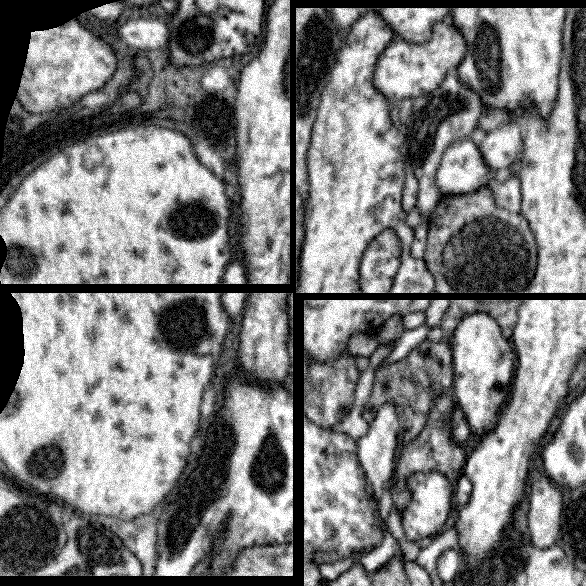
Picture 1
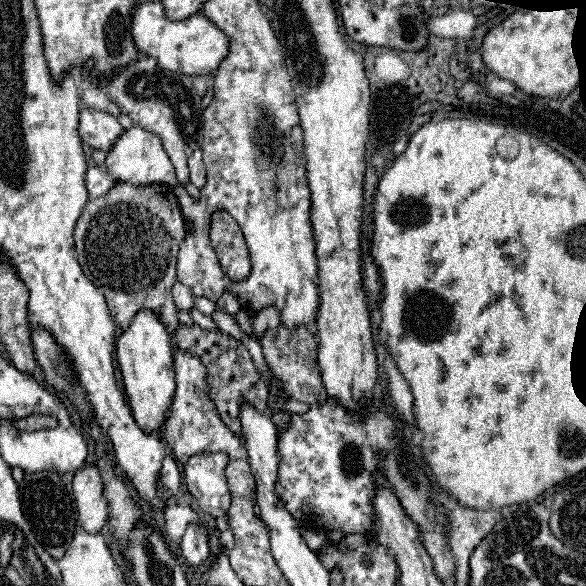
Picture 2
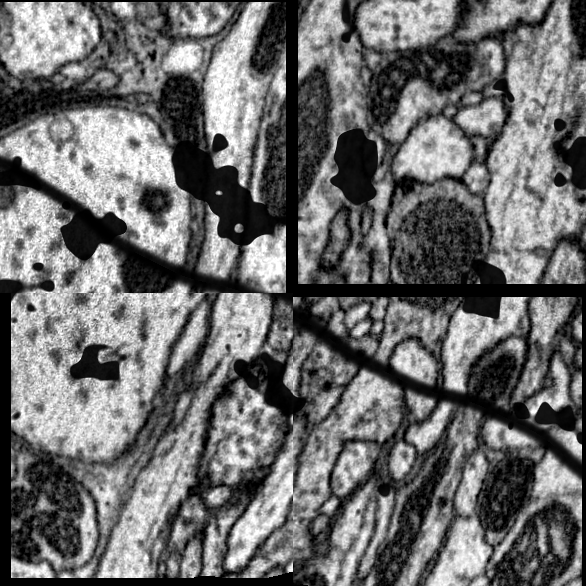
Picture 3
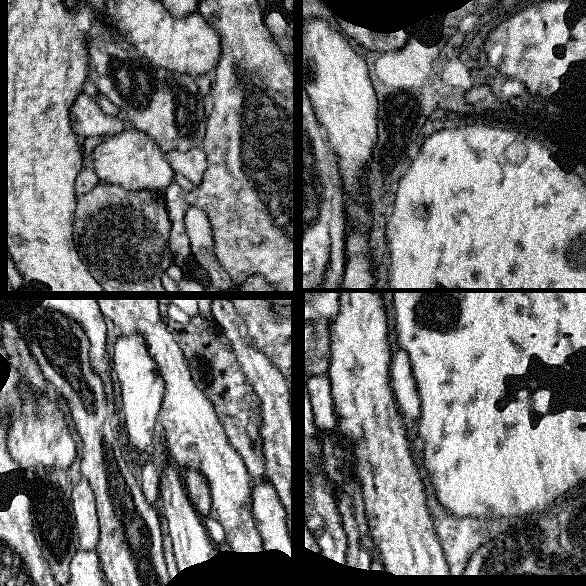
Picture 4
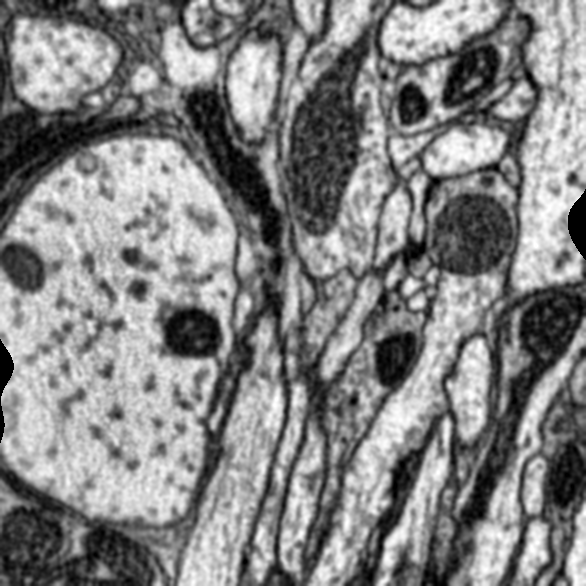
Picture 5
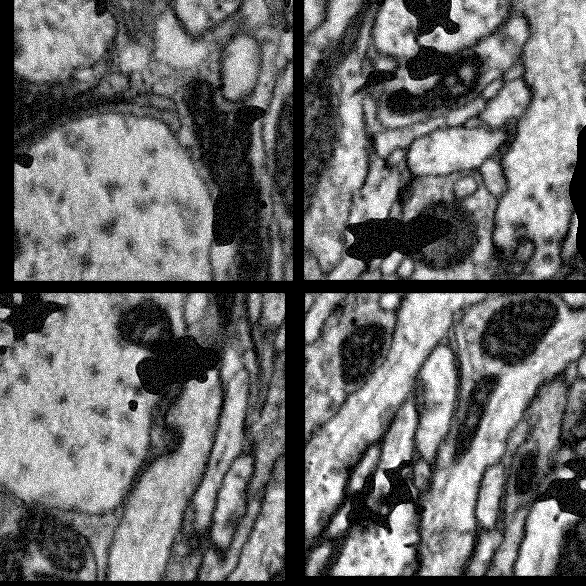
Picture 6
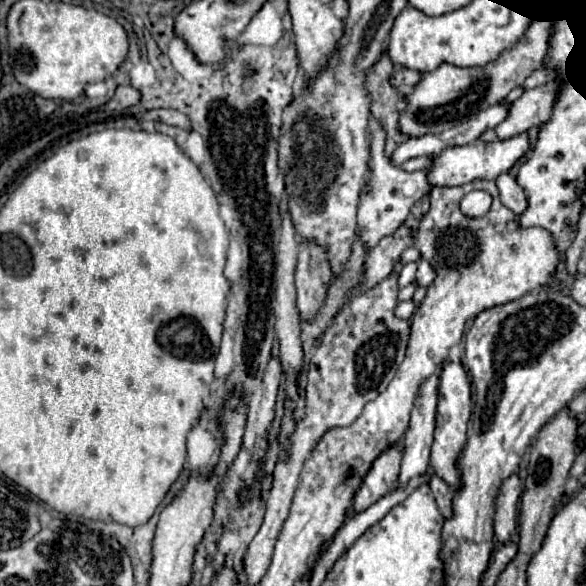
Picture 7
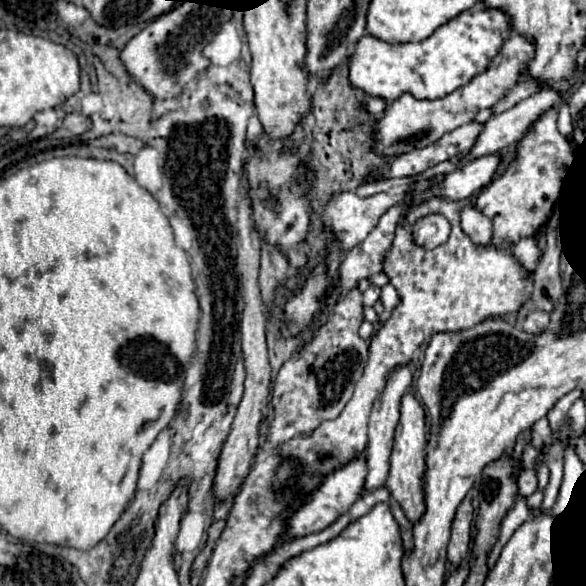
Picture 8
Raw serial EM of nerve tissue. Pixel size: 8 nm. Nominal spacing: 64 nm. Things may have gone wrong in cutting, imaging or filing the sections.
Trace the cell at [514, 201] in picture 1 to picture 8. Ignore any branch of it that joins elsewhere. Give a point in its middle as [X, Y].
[479, 229]

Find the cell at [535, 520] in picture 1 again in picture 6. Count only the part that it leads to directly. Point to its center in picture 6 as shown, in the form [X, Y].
[488, 510]

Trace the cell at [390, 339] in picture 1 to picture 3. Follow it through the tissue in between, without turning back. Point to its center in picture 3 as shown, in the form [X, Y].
[329, 305]

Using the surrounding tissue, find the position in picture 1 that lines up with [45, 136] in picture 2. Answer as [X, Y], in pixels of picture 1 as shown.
[561, 146]

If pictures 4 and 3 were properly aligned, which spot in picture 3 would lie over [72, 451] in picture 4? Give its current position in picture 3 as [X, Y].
[495, 428]

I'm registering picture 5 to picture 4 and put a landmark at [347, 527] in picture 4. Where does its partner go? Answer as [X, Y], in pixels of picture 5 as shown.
[274, 541]

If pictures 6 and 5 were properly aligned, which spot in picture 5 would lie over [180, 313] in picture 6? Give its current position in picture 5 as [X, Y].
[231, 323]

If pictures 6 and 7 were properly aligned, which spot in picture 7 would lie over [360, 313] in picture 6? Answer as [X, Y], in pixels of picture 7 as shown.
[373, 324]

